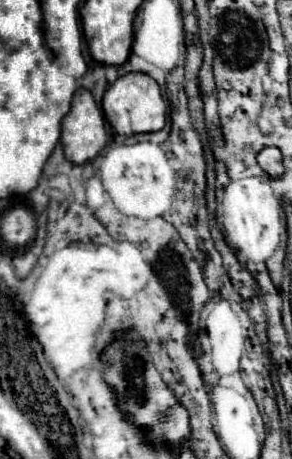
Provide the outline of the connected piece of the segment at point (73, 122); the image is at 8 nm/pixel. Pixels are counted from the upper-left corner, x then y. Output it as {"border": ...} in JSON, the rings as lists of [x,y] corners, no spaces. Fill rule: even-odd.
{"border":[[[78,89],[68,115],[62,119],[62,147],[70,163],[92,161],[106,145],[104,117],[88,89]]]}

